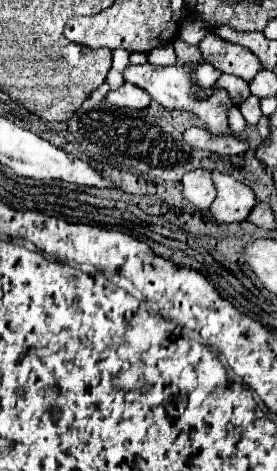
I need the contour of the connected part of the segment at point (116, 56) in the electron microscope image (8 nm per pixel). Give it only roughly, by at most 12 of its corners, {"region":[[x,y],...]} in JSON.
{"region":[[113,50],[113,68],[129,66],[129,52]]}

